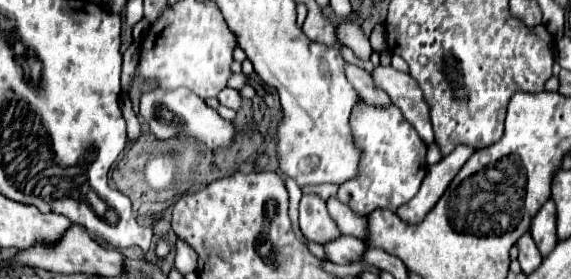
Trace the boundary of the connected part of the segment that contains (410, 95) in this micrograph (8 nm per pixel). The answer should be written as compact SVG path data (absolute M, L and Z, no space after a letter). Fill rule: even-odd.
M377 67L372 71L371 77L376 87L383 89L390 95L392 103L402 111L402 115L414 125L420 139L428 145L428 165L434 165L442 159L438 147L434 145L434 129L430 121L430 111L418 85L408 73L394 71L392 67ZM432 143L432 145L430 145Z

